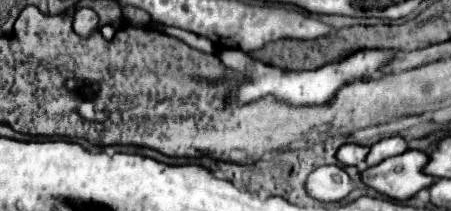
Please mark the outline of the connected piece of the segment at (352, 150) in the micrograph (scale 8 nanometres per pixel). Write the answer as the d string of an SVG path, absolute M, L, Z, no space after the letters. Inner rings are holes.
M348 143L348 145L342 145L342 147L338 149L336 159L338 159L342 165L358 165L358 167L362 167L366 155L368 155L368 147Z

